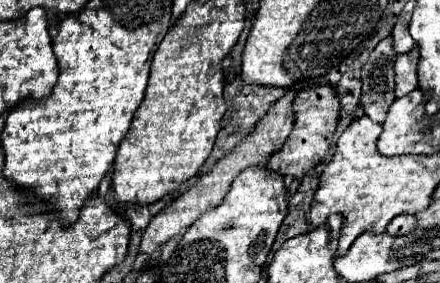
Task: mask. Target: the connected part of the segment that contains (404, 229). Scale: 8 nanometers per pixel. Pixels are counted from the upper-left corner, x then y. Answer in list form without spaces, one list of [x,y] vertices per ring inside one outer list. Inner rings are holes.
[[[398,215],[390,221],[386,231],[388,231],[388,235],[398,237],[398,235],[408,235],[414,229],[416,229],[416,217],[414,215]]]

